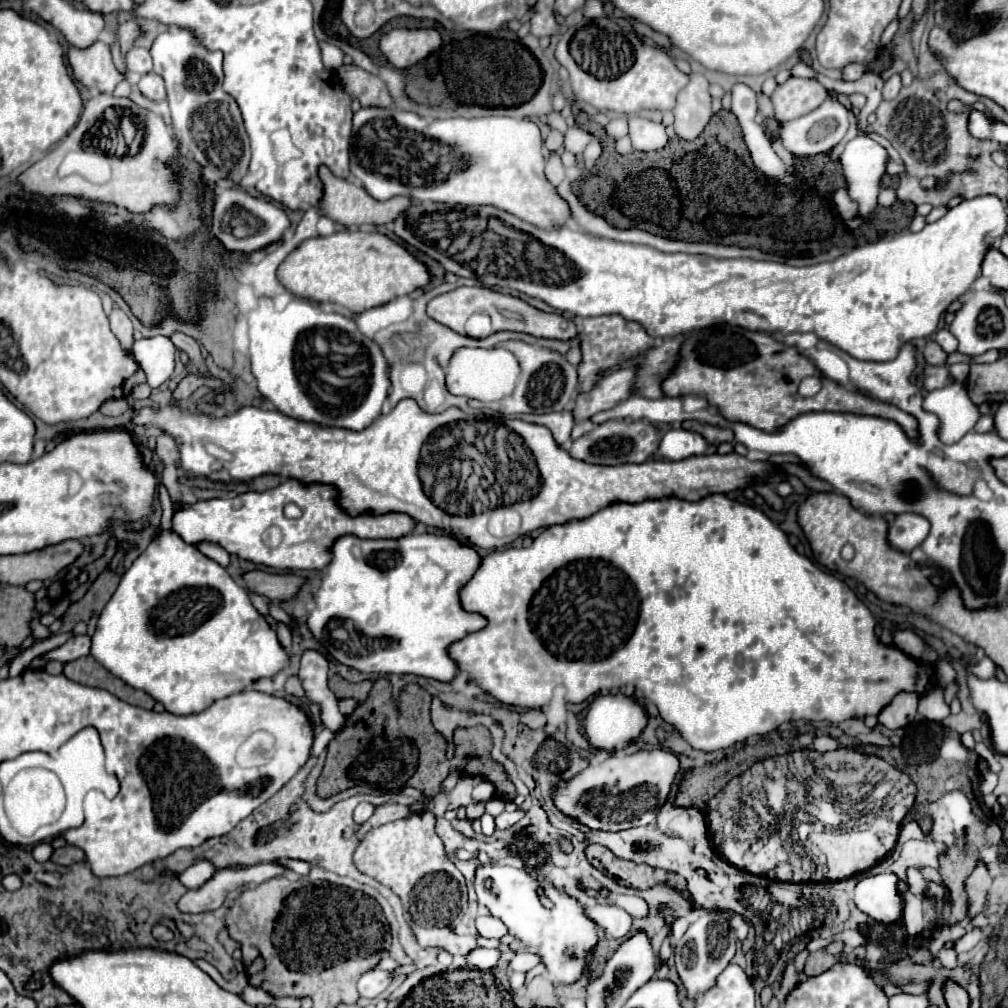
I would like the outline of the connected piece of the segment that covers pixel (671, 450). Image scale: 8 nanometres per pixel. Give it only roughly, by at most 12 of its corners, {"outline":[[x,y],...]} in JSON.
{"outline":[[673,428],[665,432],[659,454],[667,460],[701,456],[701,434]]}

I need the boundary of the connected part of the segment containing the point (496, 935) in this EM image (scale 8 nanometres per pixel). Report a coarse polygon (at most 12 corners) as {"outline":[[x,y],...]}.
{"outline":[[492,916],[478,917],[479,934],[500,939],[508,933],[506,925]]}

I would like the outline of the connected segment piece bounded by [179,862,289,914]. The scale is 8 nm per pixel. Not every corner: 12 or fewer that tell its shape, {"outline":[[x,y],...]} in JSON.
{"outline":[[279,862],[219,870],[187,890],[179,910],[217,910],[231,890],[287,872]]}

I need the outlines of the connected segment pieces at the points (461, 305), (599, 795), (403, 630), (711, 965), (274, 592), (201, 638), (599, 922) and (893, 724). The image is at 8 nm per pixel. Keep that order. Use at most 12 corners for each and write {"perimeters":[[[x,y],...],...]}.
{"perimeters":[[[457,288],[433,298],[427,314],[465,334],[483,312],[493,332],[515,330],[569,340],[575,324],[495,290]],[[615,754],[559,782],[555,806],[593,830],[655,822],[679,758]],[[447,534],[343,536],[307,626],[337,662],[451,682],[489,620]],[[729,912],[687,928],[675,966],[691,998],[715,984],[735,954]],[[243,574],[249,592],[269,602],[299,594],[305,578],[293,574]],[[171,530],[123,574],[91,656],[171,714],[289,652]],[[595,904],[583,910],[599,930],[623,938],[631,916],[619,906]],[[901,692],[877,718],[889,728],[905,728],[917,716],[919,696]]]}

